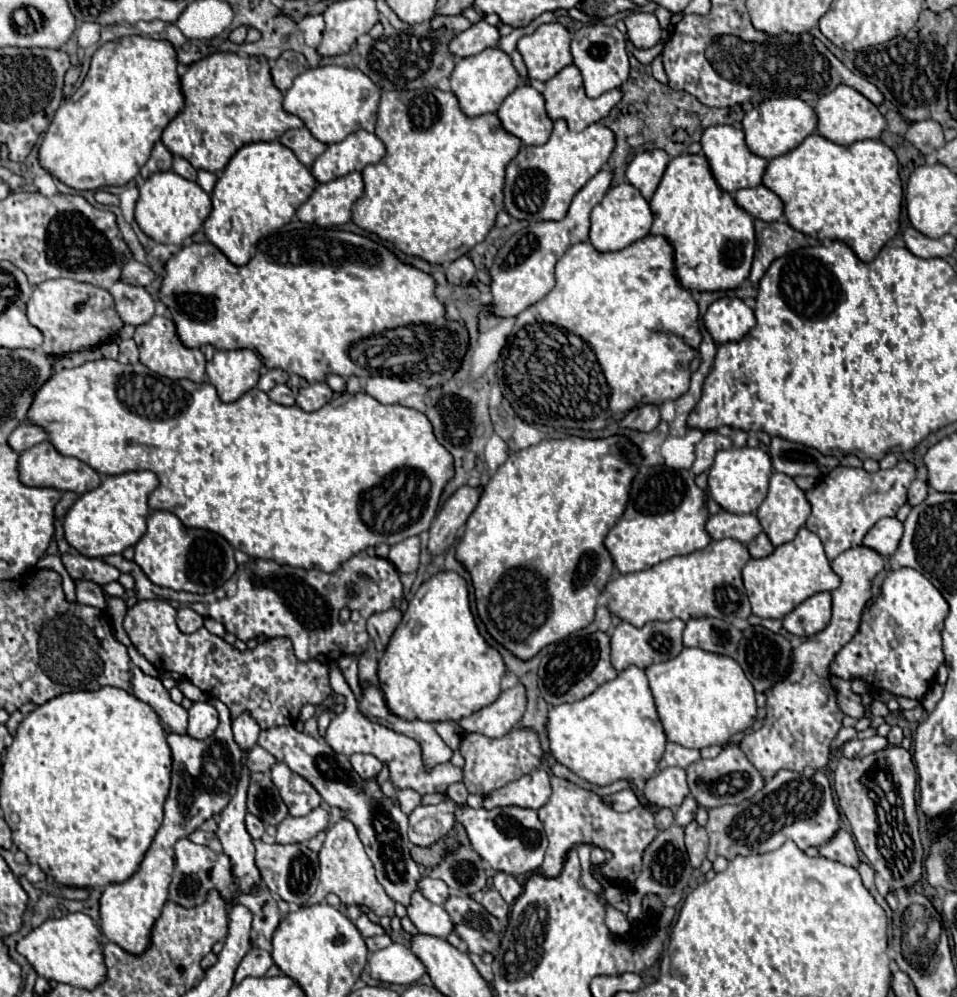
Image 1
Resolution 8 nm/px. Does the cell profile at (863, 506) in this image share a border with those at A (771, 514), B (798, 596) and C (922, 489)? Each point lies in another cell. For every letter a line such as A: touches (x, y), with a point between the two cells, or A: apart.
A: touches (810, 507)
B: touches (820, 541)
C: touches (908, 489)

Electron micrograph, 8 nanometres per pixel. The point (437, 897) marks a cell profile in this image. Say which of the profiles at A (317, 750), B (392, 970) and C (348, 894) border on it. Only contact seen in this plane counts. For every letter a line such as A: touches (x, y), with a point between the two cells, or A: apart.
A: touches (417, 881)
B: apart
C: apart

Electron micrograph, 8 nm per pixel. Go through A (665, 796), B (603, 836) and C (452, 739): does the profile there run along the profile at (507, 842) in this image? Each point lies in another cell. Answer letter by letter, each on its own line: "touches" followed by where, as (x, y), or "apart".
A: apart
B: touches (546, 838)
C: apart

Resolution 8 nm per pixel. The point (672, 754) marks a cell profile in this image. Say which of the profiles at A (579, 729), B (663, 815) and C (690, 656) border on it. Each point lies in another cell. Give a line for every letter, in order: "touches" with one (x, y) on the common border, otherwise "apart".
A: touches (662, 755)
B: apart
C: touches (683, 746)

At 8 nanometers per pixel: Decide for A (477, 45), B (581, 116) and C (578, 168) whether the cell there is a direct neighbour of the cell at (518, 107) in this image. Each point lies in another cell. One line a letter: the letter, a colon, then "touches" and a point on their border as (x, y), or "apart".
A: apart
B: touches (545, 108)
C: touches (542, 143)

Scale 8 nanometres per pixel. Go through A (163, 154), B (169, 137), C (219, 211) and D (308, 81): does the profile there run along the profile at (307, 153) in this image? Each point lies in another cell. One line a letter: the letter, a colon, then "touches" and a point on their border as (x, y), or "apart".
A: apart
B: touches (290, 128)
C: touches (294, 154)
D: touches (315, 136)

